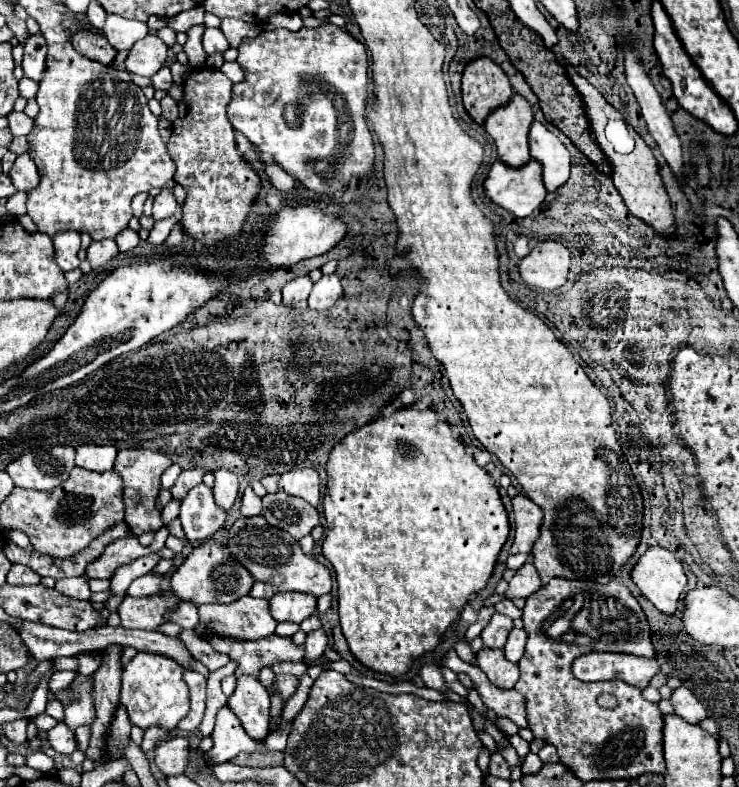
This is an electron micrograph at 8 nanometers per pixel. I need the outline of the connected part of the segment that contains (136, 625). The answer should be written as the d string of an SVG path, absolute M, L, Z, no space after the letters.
M164 591L164 595L152 595L152 597L124 597L122 605L118 607L118 615L122 619L122 627L126 629L150 629L154 631L158 625L164 623L164 611L178 605L180 599L176 599L170 591Z

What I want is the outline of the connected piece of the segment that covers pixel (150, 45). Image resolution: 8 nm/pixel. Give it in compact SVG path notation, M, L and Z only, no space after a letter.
M146 35L138 43L134 43L124 65L130 73L152 77L166 63L166 57L168 47L164 45L164 41L156 35Z

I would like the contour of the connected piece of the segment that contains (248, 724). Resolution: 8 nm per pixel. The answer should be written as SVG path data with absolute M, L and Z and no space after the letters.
M256 677L238 679L236 691L228 697L228 707L254 741L264 741L268 737L270 695Z

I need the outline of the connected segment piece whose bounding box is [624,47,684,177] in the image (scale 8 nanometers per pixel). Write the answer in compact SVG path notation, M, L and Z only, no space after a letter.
M630 47L626 49L624 65L626 65L628 85L632 87L636 99L638 99L638 105L642 109L642 117L644 117L644 121L648 125L648 131L652 133L654 141L658 143L662 155L666 157L668 165L674 171L674 175L682 177L682 163L684 163L684 159L682 159L680 139L674 133L670 115L666 113L666 109L664 109L662 101L660 101L658 91L650 83L648 75L644 73L644 69L640 65L640 59L636 57L634 49L630 49Z

